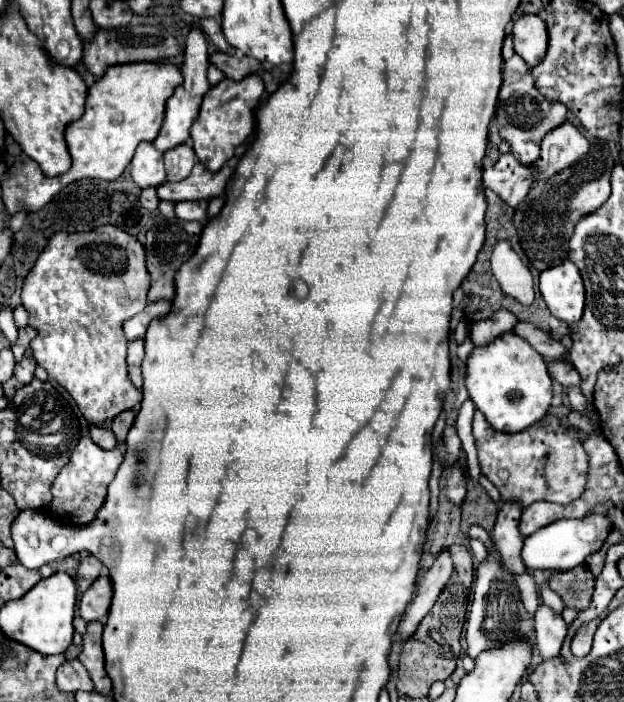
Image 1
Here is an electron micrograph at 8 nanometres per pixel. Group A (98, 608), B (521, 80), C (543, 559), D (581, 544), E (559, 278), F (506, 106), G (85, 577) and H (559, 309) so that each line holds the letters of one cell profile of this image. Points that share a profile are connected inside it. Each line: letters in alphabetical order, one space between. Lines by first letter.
A
B F
C D
E H
G

